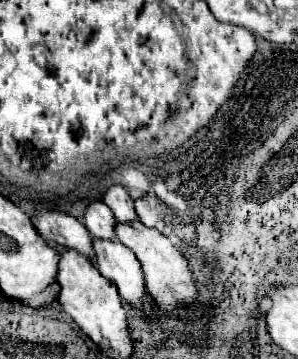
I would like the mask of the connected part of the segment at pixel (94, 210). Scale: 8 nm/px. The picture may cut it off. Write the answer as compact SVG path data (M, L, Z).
M92 202L86 212L84 212L84 224L88 228L88 232L94 238L100 240L114 240L114 228L116 228L116 218L112 214L112 210L104 204L104 202Z

